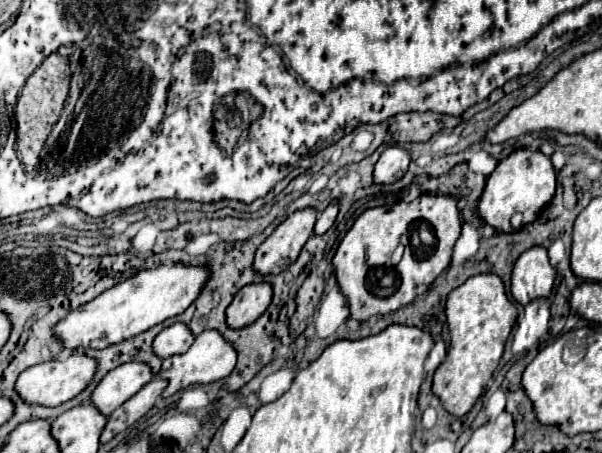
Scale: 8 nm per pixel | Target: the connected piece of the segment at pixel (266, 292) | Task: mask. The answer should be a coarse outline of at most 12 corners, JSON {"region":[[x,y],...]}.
{"region":[[268,282],[248,284],[226,310],[228,326],[244,328],[266,312]]}

